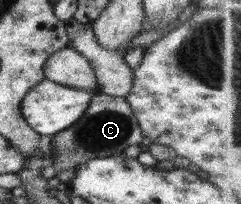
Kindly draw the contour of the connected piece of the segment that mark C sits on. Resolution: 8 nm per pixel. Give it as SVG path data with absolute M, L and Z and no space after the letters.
M99 92L94 93L88 110L78 122L57 133L52 137L52 165L57 172L76 169L88 160L123 154L128 146L141 145L143 138L142 129L125 98Z

